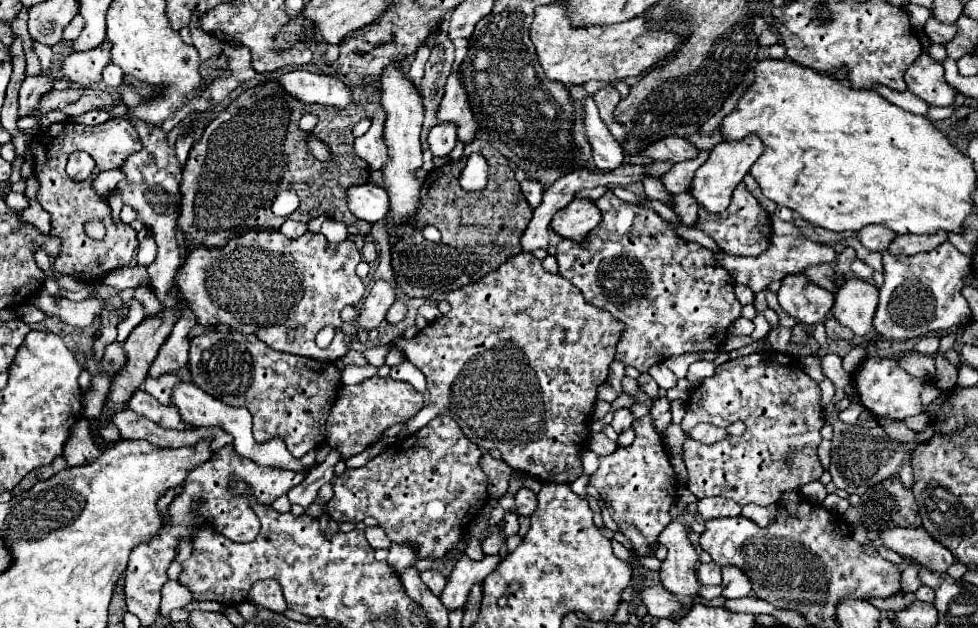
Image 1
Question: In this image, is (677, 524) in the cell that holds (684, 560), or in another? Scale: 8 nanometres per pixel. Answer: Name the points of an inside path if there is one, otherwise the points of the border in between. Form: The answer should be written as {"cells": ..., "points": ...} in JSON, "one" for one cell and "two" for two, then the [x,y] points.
{"cells":"one","points":[[684,542]]}

